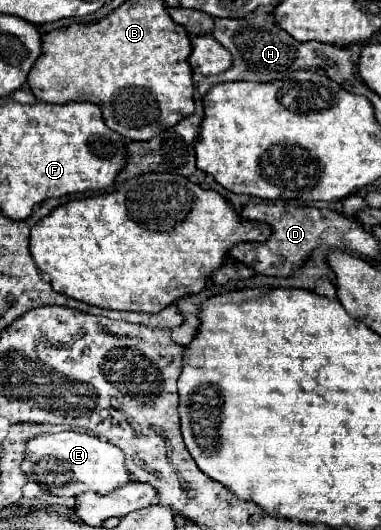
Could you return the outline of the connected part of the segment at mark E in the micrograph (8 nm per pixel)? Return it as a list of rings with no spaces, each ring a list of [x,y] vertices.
[[[58,432],[32,438],[22,462],[22,472],[42,490],[54,496],[78,496],[84,492],[108,494],[130,480],[130,472],[124,464],[124,452],[96,436],[78,434],[78,432]]]

